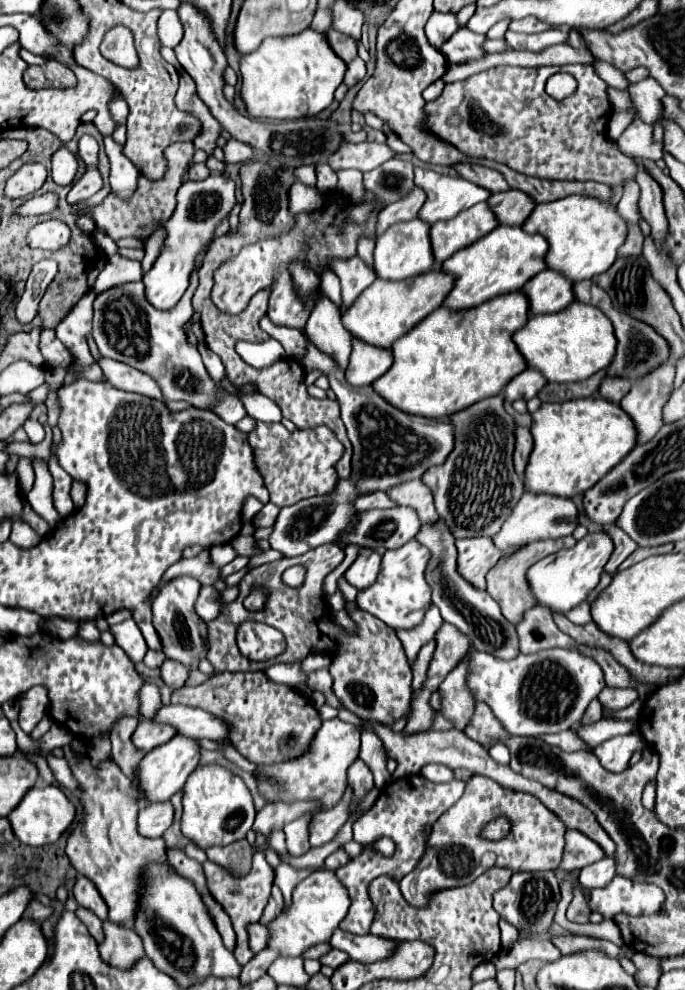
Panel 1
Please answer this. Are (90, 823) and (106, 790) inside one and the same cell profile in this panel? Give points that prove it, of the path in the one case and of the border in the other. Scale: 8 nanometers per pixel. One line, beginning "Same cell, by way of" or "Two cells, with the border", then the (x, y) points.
Same cell, by way of (96, 810)

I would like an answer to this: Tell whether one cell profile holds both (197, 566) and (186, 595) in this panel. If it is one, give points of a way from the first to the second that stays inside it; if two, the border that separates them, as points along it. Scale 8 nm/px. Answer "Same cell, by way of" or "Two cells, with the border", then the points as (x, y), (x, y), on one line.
Two cells, with the border (151, 601), (156, 599), (157, 594), (160, 593), (161, 588), (167, 582), (176, 579), (176, 577), (195, 577), (203, 586)

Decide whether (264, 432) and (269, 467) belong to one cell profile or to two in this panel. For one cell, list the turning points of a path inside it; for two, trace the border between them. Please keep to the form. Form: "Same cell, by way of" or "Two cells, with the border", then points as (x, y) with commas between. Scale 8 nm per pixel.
Same cell, by way of (270, 453)

